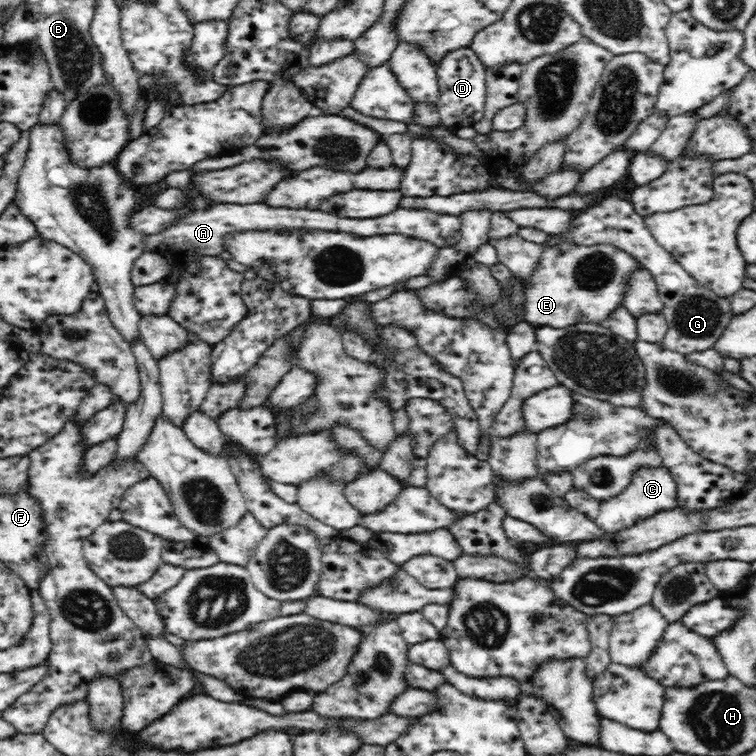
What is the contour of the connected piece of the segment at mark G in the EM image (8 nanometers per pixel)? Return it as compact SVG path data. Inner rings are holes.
M615 195L602 197L601 200L586 207L584 212L572 218L572 226L567 237L555 238L550 235L550 240L545 246L553 247L569 242L584 246L618 247L648 269L658 285L659 296L664 303L662 313L667 322L667 333L660 343L670 350L687 355L712 349L736 315L731 306L731 296L718 295L710 290L709 286L692 278L690 273L686 272L683 266L658 244L646 226L644 218L633 209L630 201Z

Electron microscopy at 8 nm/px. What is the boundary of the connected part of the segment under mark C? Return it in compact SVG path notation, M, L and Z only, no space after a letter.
M640 467L631 480L631 484L616 498L600 503L595 524L602 530L614 534L663 510L672 510L680 506L680 499L677 498L677 480L674 480L673 472L668 471L666 467Z

